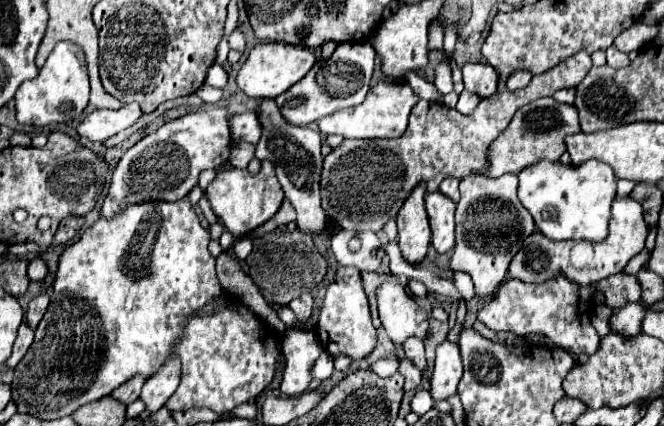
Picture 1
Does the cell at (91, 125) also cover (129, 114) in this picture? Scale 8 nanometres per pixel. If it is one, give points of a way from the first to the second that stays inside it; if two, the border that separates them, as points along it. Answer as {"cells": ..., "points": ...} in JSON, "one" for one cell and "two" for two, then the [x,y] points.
{"cells":"one","points":[[110,126]]}

